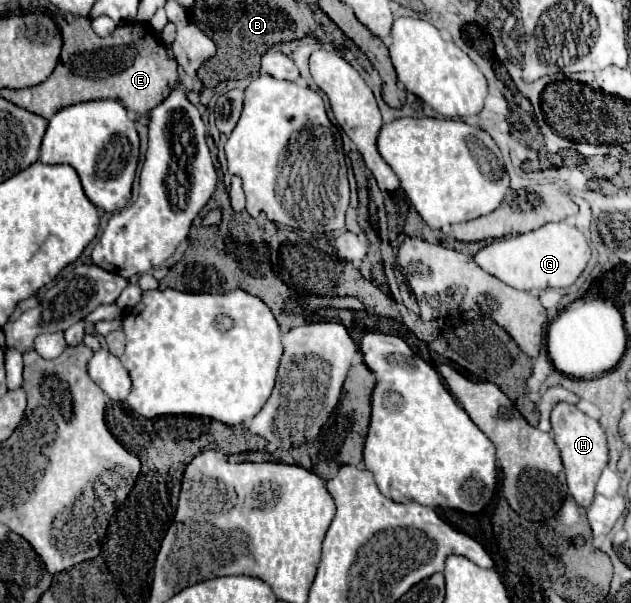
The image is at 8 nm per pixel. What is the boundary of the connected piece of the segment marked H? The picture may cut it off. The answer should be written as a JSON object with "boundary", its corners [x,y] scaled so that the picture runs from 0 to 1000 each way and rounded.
{"boundary":[[[884,667],[875,680],[875,723],[881,730],[881,740],[894,766],[900,816],[922,842],[932,842],[932,836],[941,826],[941,806],[951,793],[951,783],[964,769],[964,743],[960,743],[957,713],[948,697],[929,690],[910,670]]]}

